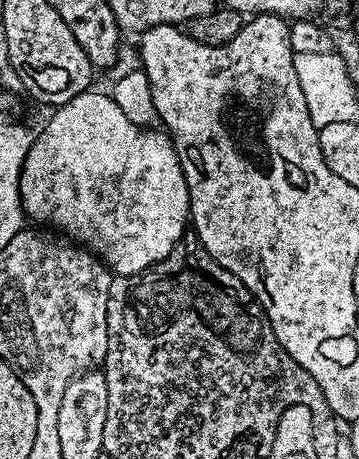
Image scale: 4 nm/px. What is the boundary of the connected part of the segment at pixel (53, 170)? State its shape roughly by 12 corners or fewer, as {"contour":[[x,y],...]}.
{"contour":[[111,97],[55,107],[29,219],[140,274],[190,222],[172,139]]}

